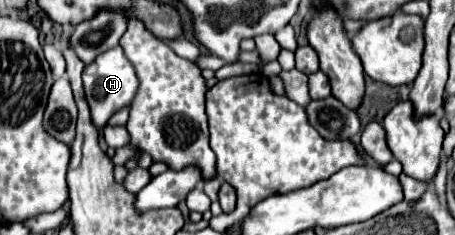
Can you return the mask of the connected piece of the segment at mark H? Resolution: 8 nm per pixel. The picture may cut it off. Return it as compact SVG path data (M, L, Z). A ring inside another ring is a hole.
M114 47L110 51L100 53L90 65L84 67L82 79L84 79L86 99L88 99L88 105L90 105L90 111L92 111L92 121L100 129L108 123L108 119L114 111L130 105L130 101L136 93L136 87L138 87L138 77L134 73L134 67L130 65L130 61L126 61L126 55L122 53L122 47Z

